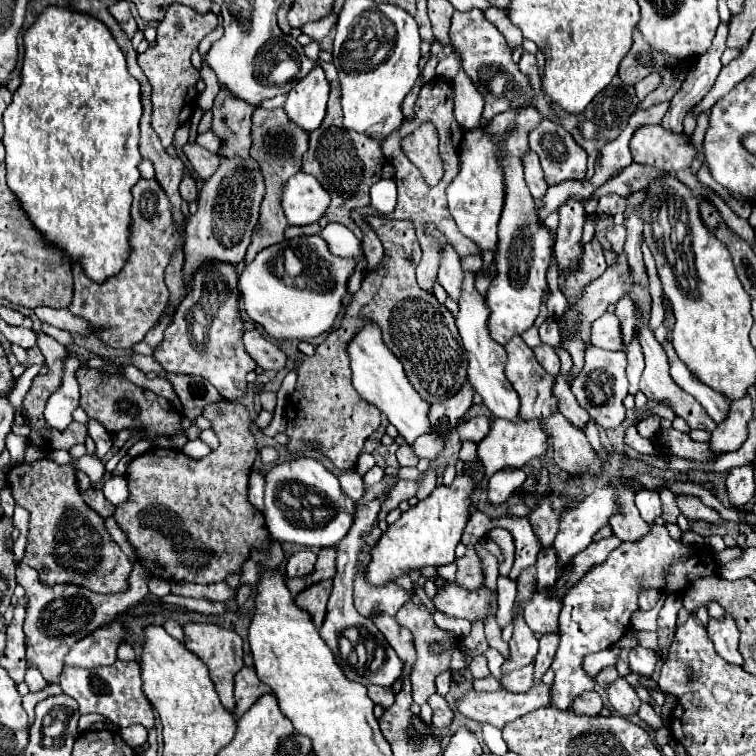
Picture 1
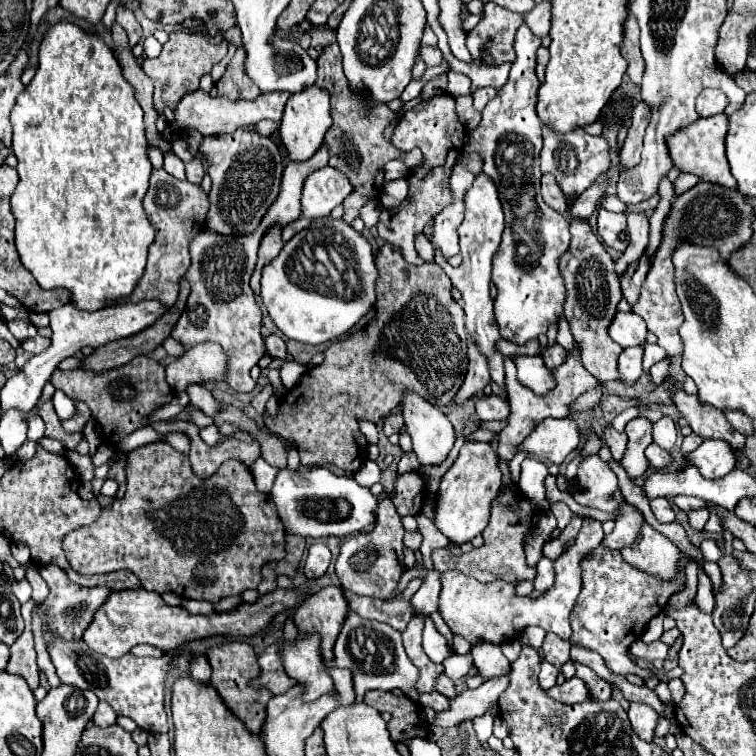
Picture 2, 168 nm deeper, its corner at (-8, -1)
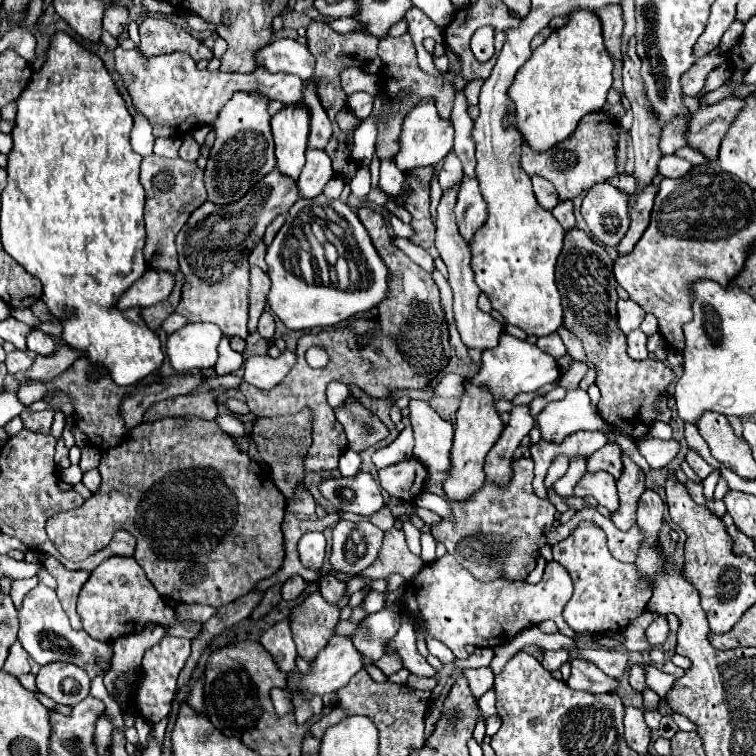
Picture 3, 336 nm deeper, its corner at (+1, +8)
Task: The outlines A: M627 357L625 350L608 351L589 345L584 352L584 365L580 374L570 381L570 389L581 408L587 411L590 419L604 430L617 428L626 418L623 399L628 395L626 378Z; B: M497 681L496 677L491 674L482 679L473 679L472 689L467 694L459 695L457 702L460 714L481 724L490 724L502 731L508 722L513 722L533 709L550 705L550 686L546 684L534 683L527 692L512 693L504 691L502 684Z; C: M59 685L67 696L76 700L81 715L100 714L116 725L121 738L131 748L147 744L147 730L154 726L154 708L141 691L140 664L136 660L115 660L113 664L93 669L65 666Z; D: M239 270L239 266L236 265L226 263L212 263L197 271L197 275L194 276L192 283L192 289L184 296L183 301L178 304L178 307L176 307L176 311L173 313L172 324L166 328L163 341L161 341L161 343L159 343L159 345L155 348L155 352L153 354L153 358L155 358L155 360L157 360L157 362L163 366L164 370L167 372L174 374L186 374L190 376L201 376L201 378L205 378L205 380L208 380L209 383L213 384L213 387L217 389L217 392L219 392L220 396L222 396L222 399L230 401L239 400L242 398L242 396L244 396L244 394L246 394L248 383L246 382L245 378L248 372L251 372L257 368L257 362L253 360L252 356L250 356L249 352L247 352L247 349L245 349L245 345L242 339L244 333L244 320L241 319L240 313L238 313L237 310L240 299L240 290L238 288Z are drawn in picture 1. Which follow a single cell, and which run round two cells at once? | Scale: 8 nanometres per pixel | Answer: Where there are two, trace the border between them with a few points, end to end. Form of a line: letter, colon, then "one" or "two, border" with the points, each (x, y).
A: one
B: two, border (472, 689), (479, 692), (503, 690)
C: two, border (148, 728), (135, 723), (117, 729)
D: one

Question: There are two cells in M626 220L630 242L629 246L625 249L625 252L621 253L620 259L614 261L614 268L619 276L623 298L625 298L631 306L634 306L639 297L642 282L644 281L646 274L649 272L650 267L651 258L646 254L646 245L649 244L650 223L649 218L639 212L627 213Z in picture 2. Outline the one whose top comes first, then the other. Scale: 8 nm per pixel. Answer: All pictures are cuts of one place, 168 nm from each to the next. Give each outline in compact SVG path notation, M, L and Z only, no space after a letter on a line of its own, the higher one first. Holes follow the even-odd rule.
M627 213L628 238L630 238L629 246L625 252L621 253L620 259L614 261L615 271L621 276L629 265L640 260L641 254L646 252L646 245L649 244L650 223L643 213Z
M646 252L641 254L640 260L629 265L628 269L619 276L623 298L634 306L641 291L641 285L649 272L651 258Z

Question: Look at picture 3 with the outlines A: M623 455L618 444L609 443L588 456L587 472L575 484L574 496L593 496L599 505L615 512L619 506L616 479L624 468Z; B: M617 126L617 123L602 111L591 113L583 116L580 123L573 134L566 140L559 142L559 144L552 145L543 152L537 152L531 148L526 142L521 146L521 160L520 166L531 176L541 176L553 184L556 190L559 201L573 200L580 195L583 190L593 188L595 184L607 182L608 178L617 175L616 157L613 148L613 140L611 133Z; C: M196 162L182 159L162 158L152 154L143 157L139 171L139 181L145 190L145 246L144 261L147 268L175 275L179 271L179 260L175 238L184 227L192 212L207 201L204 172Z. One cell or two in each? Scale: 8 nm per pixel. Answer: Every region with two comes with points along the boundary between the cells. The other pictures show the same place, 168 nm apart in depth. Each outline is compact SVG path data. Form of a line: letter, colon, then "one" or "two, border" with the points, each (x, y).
A: two, border (587, 471), (604, 469), (615, 479)
B: one
C: one

